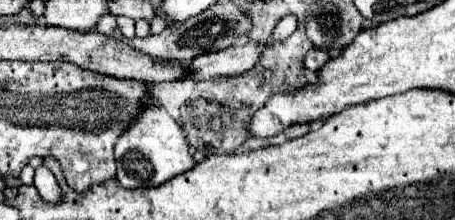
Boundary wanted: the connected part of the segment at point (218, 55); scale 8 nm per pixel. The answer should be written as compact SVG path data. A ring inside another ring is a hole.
M248 42L246 46L232 46L220 52L210 52L194 58L190 62L190 80L194 82L204 82L208 78L216 76L232 76L232 74L242 74L250 68L254 68L258 56L262 54L262 46L256 42Z

